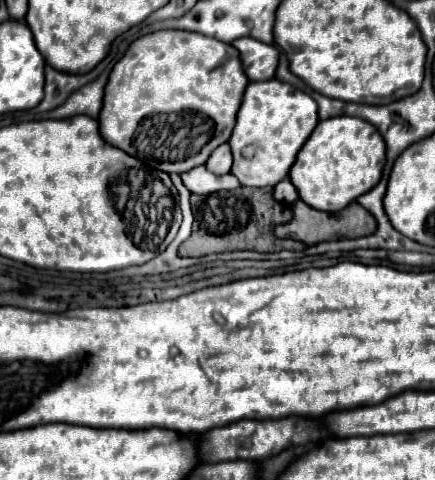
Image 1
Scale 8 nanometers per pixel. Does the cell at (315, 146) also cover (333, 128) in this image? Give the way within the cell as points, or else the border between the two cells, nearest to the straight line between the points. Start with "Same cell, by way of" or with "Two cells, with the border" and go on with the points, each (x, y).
Same cell, by way of (324, 138)

